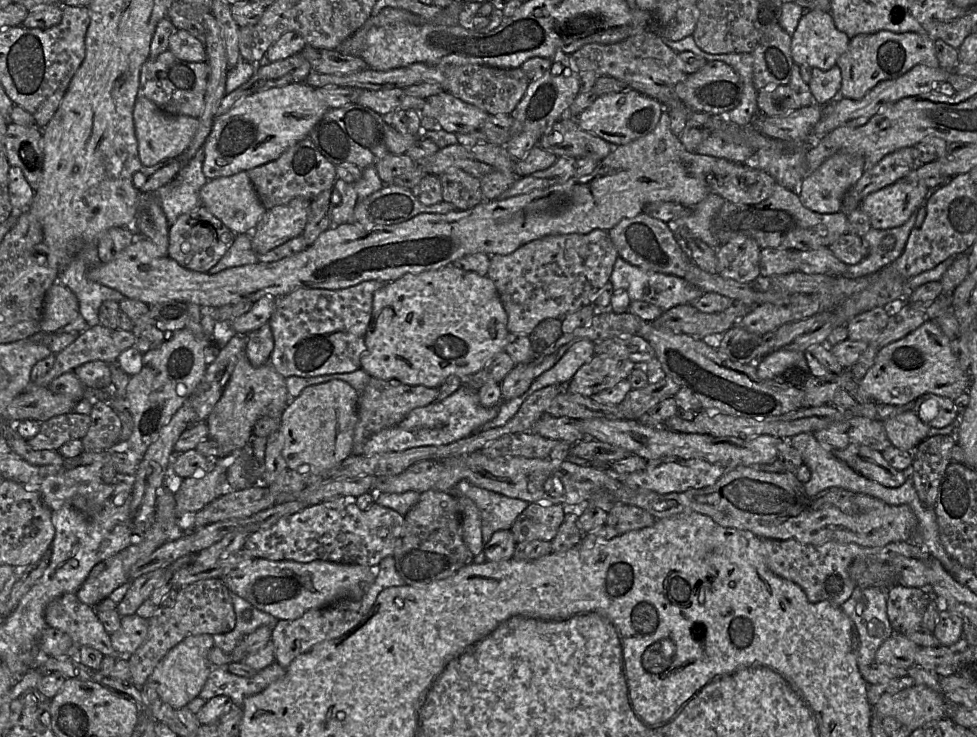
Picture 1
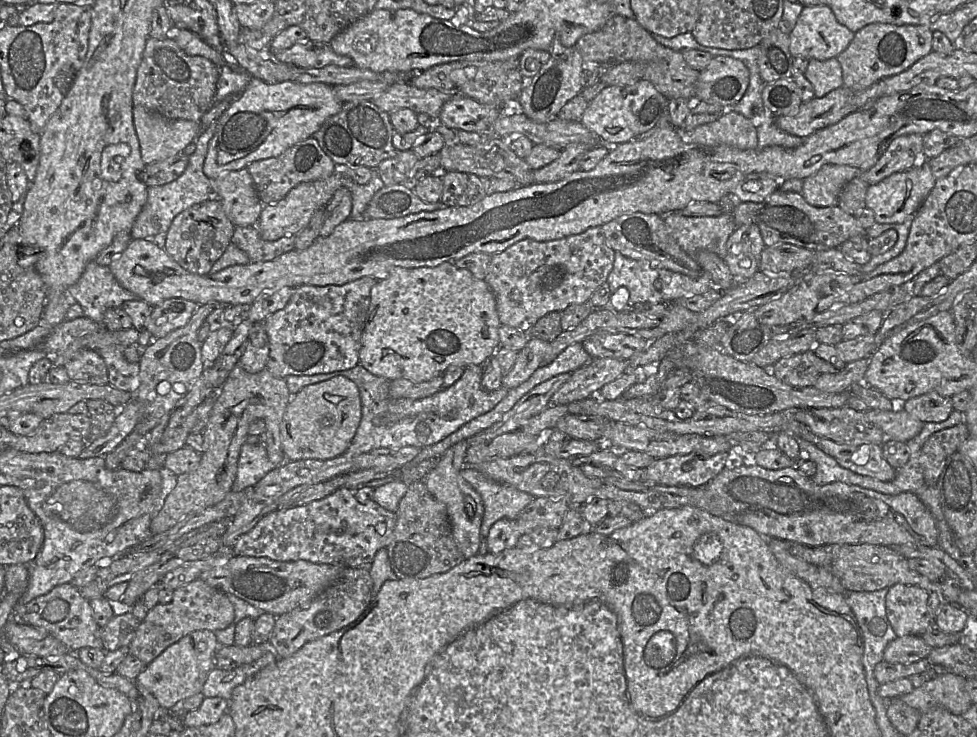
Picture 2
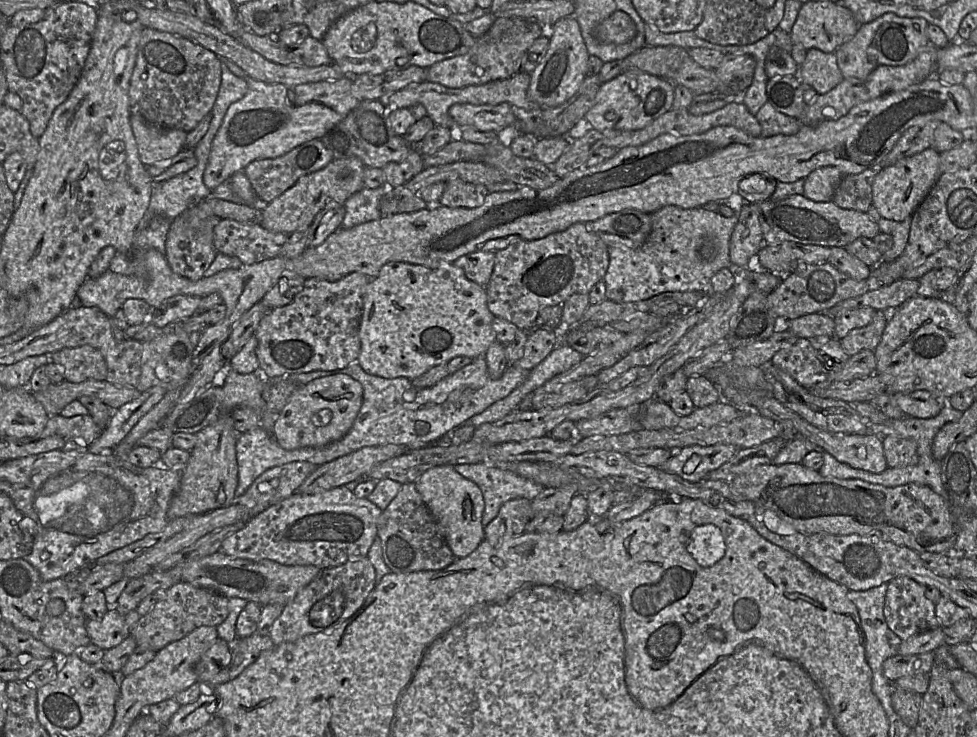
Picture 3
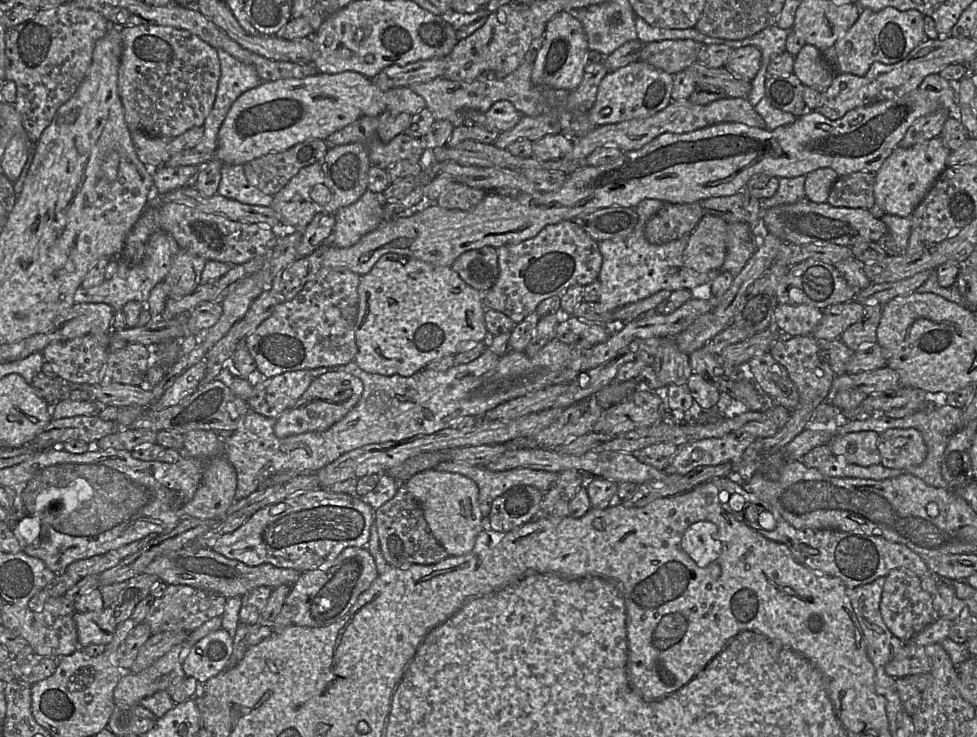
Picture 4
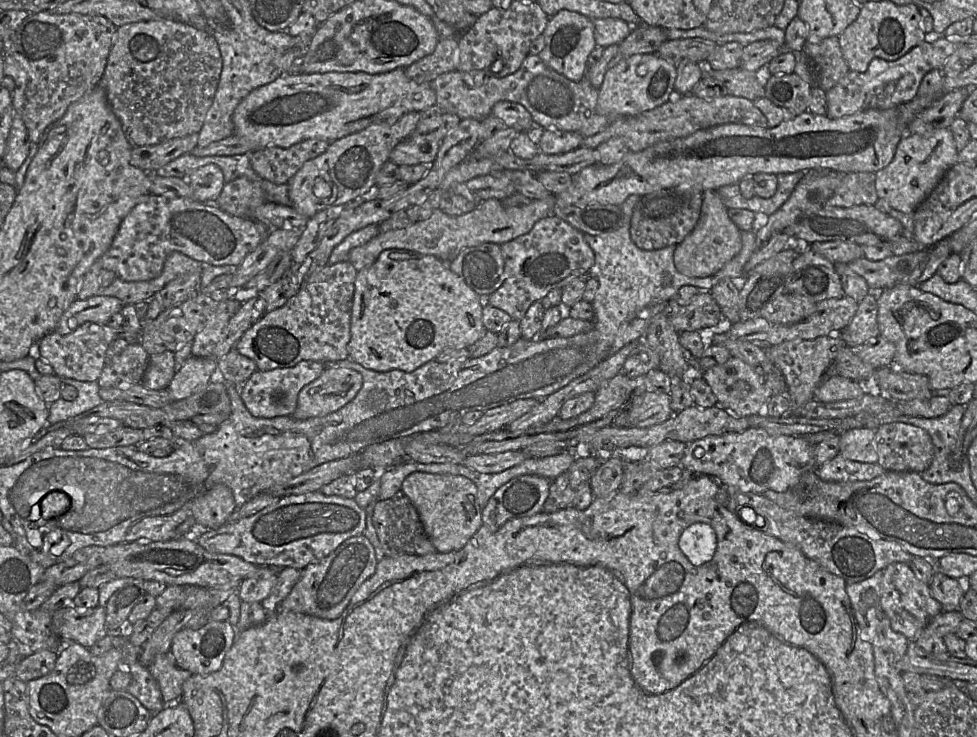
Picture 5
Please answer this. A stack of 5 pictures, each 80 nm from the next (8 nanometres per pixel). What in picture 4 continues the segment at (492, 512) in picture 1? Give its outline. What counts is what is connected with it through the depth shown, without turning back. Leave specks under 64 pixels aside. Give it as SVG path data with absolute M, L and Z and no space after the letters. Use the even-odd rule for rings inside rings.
M452 461L440 462L435 469L458 473L473 480L479 489L479 507L483 517L489 515L493 500L509 489L519 485L527 485L546 492L560 476L556 472L531 468L492 471L485 467Z

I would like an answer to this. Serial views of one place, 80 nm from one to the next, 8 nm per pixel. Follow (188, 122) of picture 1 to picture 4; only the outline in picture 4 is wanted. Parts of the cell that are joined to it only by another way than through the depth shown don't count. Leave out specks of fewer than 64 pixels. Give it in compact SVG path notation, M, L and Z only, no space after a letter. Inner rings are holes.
M141 131L130 132L138 158L151 170L165 165L170 155L167 145L170 138L151 137Z

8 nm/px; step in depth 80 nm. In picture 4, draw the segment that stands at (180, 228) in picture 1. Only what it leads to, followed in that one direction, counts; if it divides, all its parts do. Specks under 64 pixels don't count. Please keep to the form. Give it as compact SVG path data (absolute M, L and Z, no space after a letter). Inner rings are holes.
M180 248L171 263L164 283L169 288L168 299L178 299L192 293L201 283L201 274L207 263L203 257Z

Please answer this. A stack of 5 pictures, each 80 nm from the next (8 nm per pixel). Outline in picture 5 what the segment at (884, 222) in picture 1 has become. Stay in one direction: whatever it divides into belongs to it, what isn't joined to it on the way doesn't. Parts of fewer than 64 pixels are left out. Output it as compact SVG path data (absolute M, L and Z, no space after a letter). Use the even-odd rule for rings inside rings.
M949 128L938 129L928 135L906 133L899 141L891 162L875 173L875 188L878 198L885 200L892 208L900 212L914 213L918 205L932 192L947 170L957 162L957 153L953 134Z

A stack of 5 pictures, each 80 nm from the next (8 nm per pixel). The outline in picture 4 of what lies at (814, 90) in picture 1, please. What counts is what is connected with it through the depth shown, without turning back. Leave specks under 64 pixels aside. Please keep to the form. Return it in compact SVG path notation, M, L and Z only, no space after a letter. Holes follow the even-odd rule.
M805 44L795 56L793 73L804 86L824 92L832 83L836 71L816 47Z

